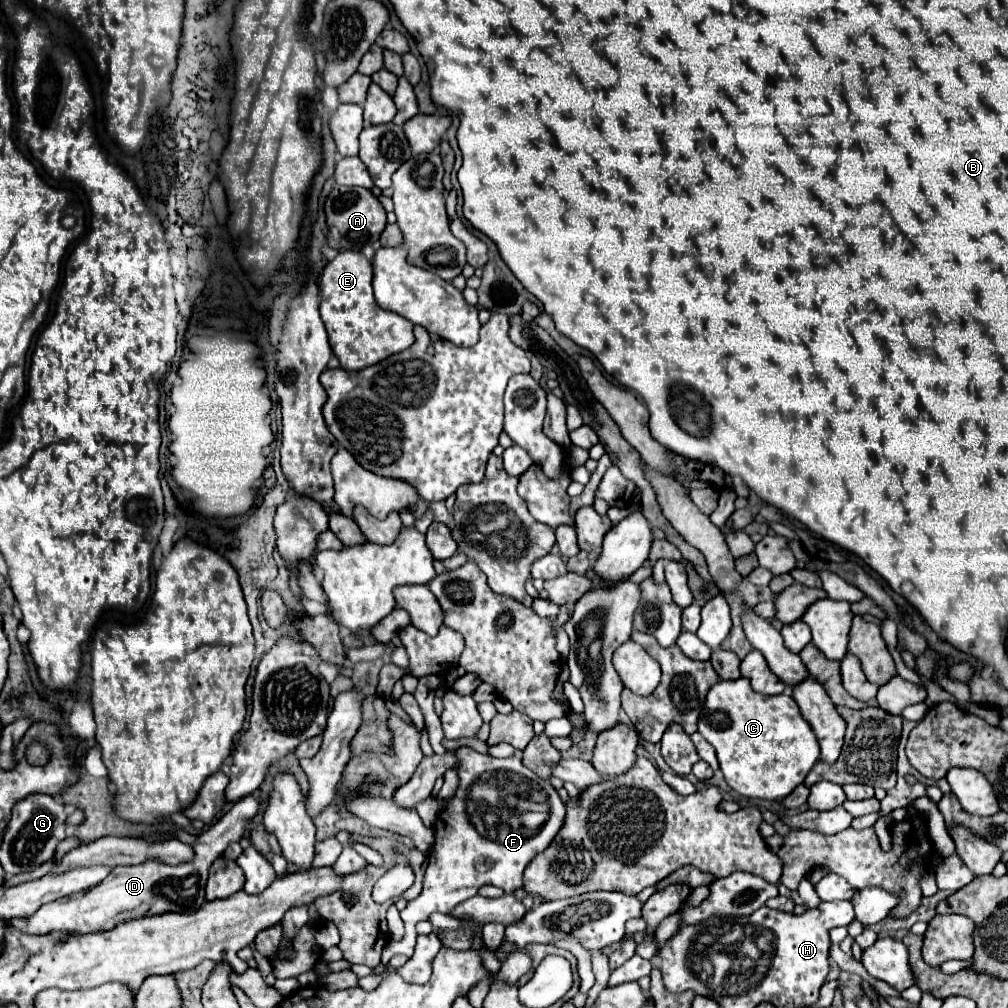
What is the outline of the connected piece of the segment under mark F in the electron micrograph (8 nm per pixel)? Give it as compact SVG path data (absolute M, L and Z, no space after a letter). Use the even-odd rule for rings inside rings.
M466 746L454 754L458 756L460 774L458 792L434 824L436 844L426 868L424 888L420 896L410 900L400 912L408 938L414 938L414 926L420 920L428 920L434 912L450 914L454 906L476 896L484 884L498 886L506 894L512 894L522 886L522 874L528 862L532 862L540 850L546 850L552 838L556 838L556 832L560 832L560 826L564 826L566 808L558 792L548 780L528 770L520 756L492 758ZM506 788L522 788L522 806L540 806L540 814L528 812L518 816L508 810L506 804L502 804Z

